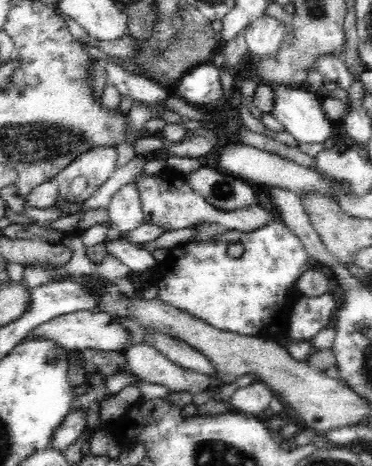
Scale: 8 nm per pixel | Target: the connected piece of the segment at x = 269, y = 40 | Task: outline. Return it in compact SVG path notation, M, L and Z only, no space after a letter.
M272 16L260 17L245 29L248 57L269 55L284 39L284 24Z

